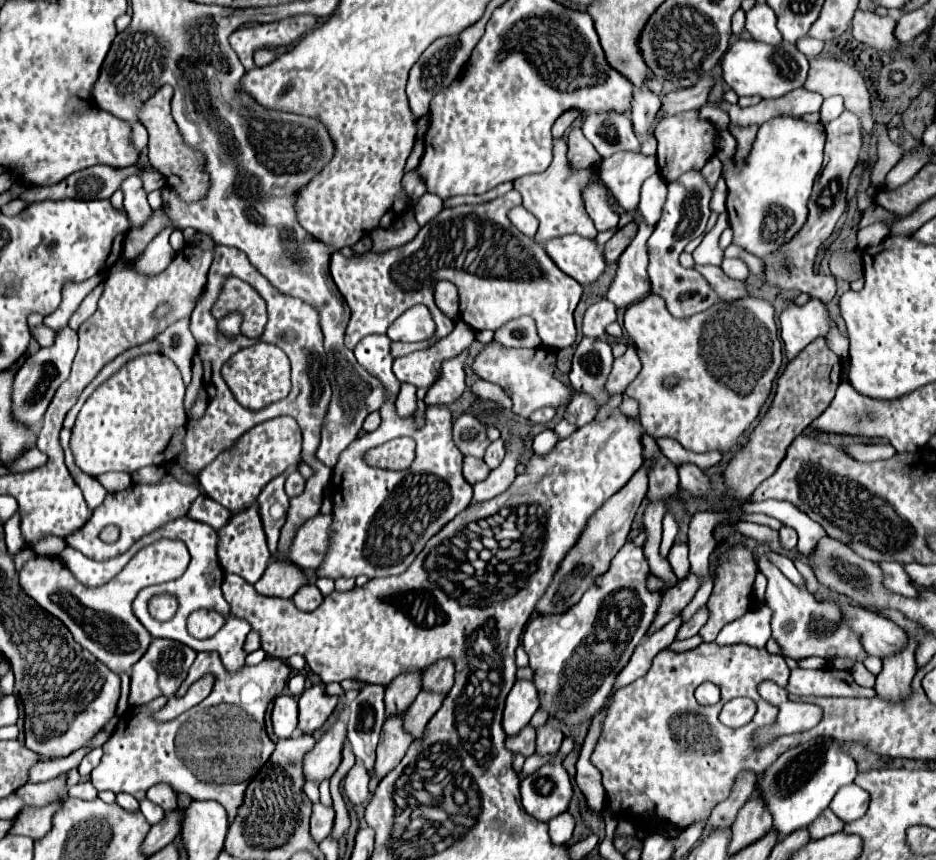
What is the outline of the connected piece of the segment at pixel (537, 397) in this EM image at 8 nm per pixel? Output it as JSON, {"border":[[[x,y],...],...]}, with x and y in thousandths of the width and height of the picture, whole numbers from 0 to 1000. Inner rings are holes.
{"border":[[[525,397],[516,403],[516,408],[505,420],[505,434],[518,443],[531,445],[535,452],[542,455],[544,464],[548,466],[546,478],[559,487],[563,487],[569,478],[578,473],[601,473],[610,466],[610,452],[606,452],[593,438],[595,424],[595,408],[589,403],[574,403],[574,406],[542,406],[531,397]]]}

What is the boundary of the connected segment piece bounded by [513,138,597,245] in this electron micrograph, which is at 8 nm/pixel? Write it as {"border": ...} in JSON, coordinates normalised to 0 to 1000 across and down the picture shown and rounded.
{"border":[[[601,160],[593,162],[591,164],[591,185],[584,199],[580,199],[578,203],[554,206],[548,213],[550,220],[559,227],[559,241],[576,255],[576,266],[572,273],[572,280],[576,285],[580,285],[584,278],[608,273],[608,271],[616,271],[627,278],[636,278],[636,273],[638,273],[638,266],[636,266],[631,252],[627,250],[625,234],[623,234],[623,220],[629,213],[631,201],[629,201],[629,197],[625,197],[625,199],[610,197],[605,178],[605,164]]]}

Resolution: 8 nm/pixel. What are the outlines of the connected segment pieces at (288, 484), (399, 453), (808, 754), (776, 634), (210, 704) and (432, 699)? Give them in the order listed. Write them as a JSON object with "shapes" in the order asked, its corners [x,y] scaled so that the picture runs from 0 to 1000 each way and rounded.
{"shapes":[[[[315,545],[315,548],[309,548],[307,552],[307,559],[304,559],[304,573],[309,578],[317,578],[322,576],[326,569],[326,557],[322,555],[322,550]]],[[[420,510],[411,517],[405,517],[401,522],[394,522],[390,527],[392,541],[405,543],[405,545],[418,545],[418,548],[431,548],[439,541],[443,531],[443,513],[439,510]]],[[[873,857],[858,866],[851,866],[837,876],[826,890],[822,890],[807,910],[807,917],[815,927],[824,950],[830,976],[839,976],[851,964],[862,962],[869,952],[886,938],[896,915],[909,913],[916,901],[916,890],[907,876],[886,857]]],[[[809,631],[809,657],[811,664],[822,673],[817,699],[826,708],[826,743],[832,748],[834,759],[839,764],[845,764],[849,769],[860,764],[905,764],[913,769],[924,769],[926,759],[918,745],[918,736],[909,736],[909,729],[905,727],[905,720],[892,703],[884,703],[873,699],[864,687],[849,683],[828,657],[822,655],[817,643],[824,641],[817,631]]],[[[210,759],[189,808],[198,808],[202,797],[219,783],[232,787],[225,808],[191,834],[166,838],[163,829],[178,817],[176,810],[170,810],[153,822],[140,822],[127,836],[121,855],[110,866],[108,887],[97,897],[97,910],[104,920],[138,922],[151,931],[159,915],[178,910],[189,924],[202,924],[206,931],[228,929],[236,934],[245,948],[245,957],[251,952],[260,934],[260,920],[294,871],[283,850],[283,827],[307,797],[311,776],[307,769],[283,764],[272,776],[243,783],[234,759]]],[[[450,803],[443,810],[443,815],[439,817],[439,822],[433,827],[435,829],[435,838],[431,838],[431,848],[435,848],[435,852],[439,852],[441,859],[452,857],[452,848],[456,845],[458,836],[463,834],[463,829],[469,827],[473,813],[475,813],[475,808]]]]}

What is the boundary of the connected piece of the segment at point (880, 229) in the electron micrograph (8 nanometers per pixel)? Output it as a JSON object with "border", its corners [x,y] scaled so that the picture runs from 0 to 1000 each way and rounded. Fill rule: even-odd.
{"border":[[[939,257],[939,259],[933,259],[928,264],[922,264],[918,266],[916,271],[916,280],[918,280],[918,290],[926,290],[931,285],[939,285],[943,278],[948,278],[952,271],[950,266],[950,259],[948,257]]]}

